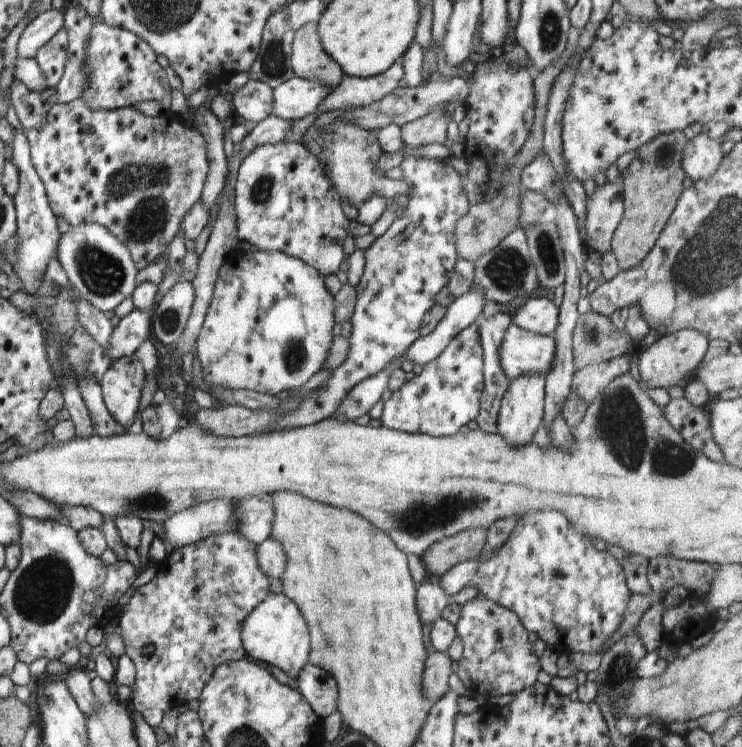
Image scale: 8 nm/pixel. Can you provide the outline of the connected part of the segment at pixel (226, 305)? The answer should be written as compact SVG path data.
M239 248L231 250L226 254L223 265L218 271L218 278L214 285L213 297L211 298L202 328L196 339L194 356L201 362L203 380L210 386L226 387L227 389L248 389L262 394L274 396L282 390L299 389L313 374L316 374L322 367L329 353L333 341L332 330L336 324L334 318L334 299L324 285L324 276L315 268L306 264L303 260L291 257L286 253L276 251L252 250L243 252Z

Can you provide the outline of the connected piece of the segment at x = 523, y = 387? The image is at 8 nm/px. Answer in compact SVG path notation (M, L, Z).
M526 373L510 381L502 397L497 420L497 432L512 446L522 446L532 441L534 433L543 420L545 405L545 376Z

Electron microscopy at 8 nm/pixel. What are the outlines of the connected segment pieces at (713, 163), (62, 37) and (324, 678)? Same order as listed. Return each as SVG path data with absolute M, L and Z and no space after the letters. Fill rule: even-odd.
M702 133L691 138L684 145L681 156L685 176L690 176L693 181L711 177L724 156L720 149L721 142Z
M60 29L40 50L34 60L38 61L44 74L46 90L52 90L62 78L68 58L67 30Z
M308 663L297 676L297 680L300 694L320 720L337 710L337 684L327 670Z

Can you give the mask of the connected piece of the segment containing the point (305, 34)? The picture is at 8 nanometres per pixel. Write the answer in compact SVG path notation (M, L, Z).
M307 22L294 33L290 62L294 75L318 81L328 88L334 88L345 75L341 66L323 49L315 22Z

